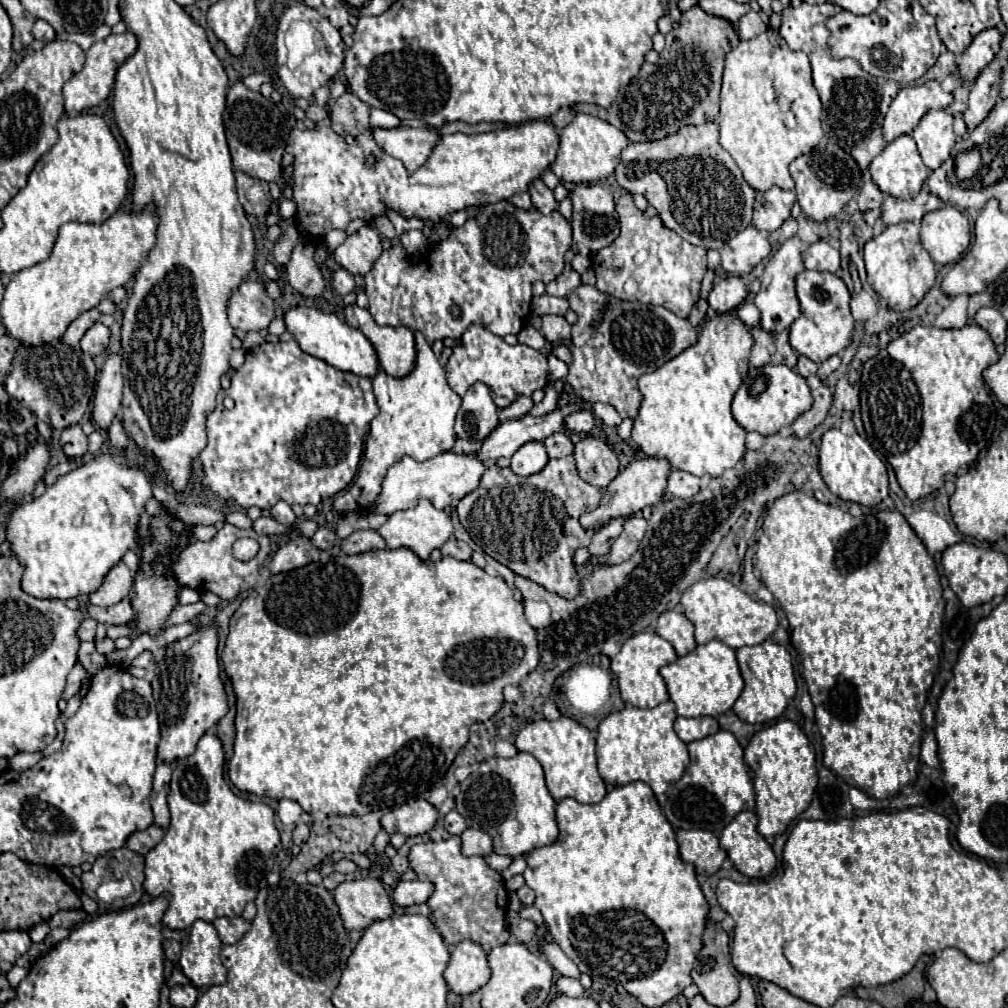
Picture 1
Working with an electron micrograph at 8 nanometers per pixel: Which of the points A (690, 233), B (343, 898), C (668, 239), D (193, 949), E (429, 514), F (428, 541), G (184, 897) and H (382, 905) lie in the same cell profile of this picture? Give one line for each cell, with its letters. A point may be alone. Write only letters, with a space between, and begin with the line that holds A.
A
B H
C
D
E F
G

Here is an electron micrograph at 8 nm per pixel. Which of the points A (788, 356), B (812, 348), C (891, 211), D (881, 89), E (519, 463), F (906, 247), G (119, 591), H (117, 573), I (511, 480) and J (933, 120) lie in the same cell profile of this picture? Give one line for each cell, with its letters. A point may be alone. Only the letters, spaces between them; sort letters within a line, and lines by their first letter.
A
B
C
D
E
F
G H
I
J

